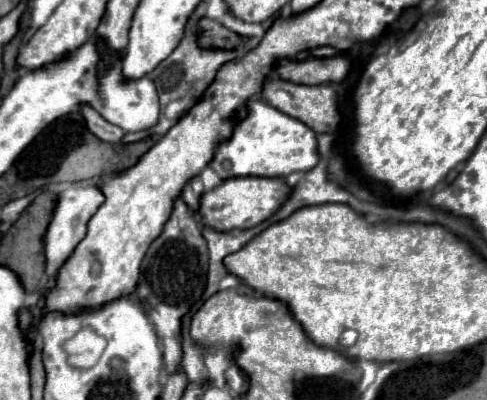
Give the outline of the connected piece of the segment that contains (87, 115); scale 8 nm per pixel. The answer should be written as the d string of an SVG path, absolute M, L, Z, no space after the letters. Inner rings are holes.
M80 103L80 113L88 125L88 129L106 143L120 143L124 137L124 129L108 123L96 109L92 109L88 103Z

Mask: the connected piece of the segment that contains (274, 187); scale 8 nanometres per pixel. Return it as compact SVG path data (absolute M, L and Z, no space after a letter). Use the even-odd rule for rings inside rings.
M234 177L222 181L218 187L204 191L200 197L200 217L202 225L212 231L232 231L232 229L250 229L268 219L276 207L284 201L290 187L282 179L266 179L266 177Z

